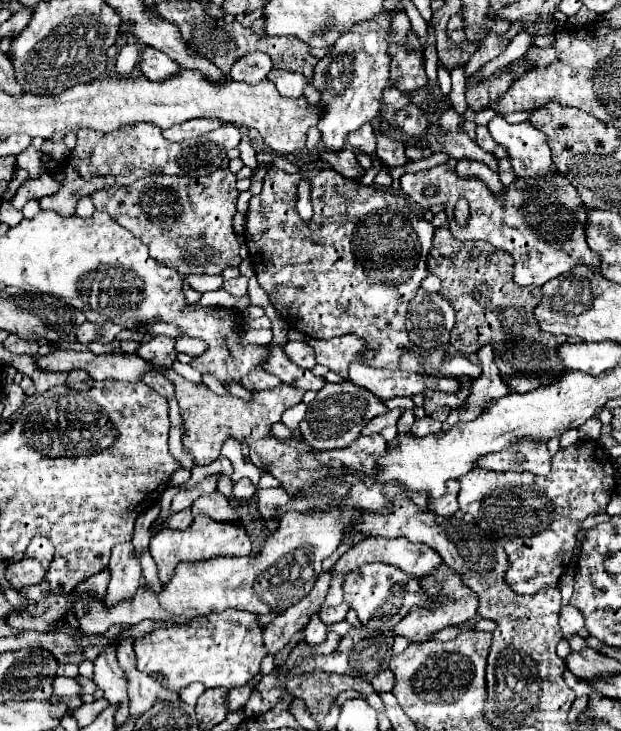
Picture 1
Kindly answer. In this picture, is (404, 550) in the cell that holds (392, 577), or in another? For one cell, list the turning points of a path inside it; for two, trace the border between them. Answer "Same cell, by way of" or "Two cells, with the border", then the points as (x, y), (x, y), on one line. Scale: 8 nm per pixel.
Two cells, with the border (354, 571), (364, 564), (377, 562), (393, 565), (393, 567), (398, 567), (409, 575), (418, 578)

